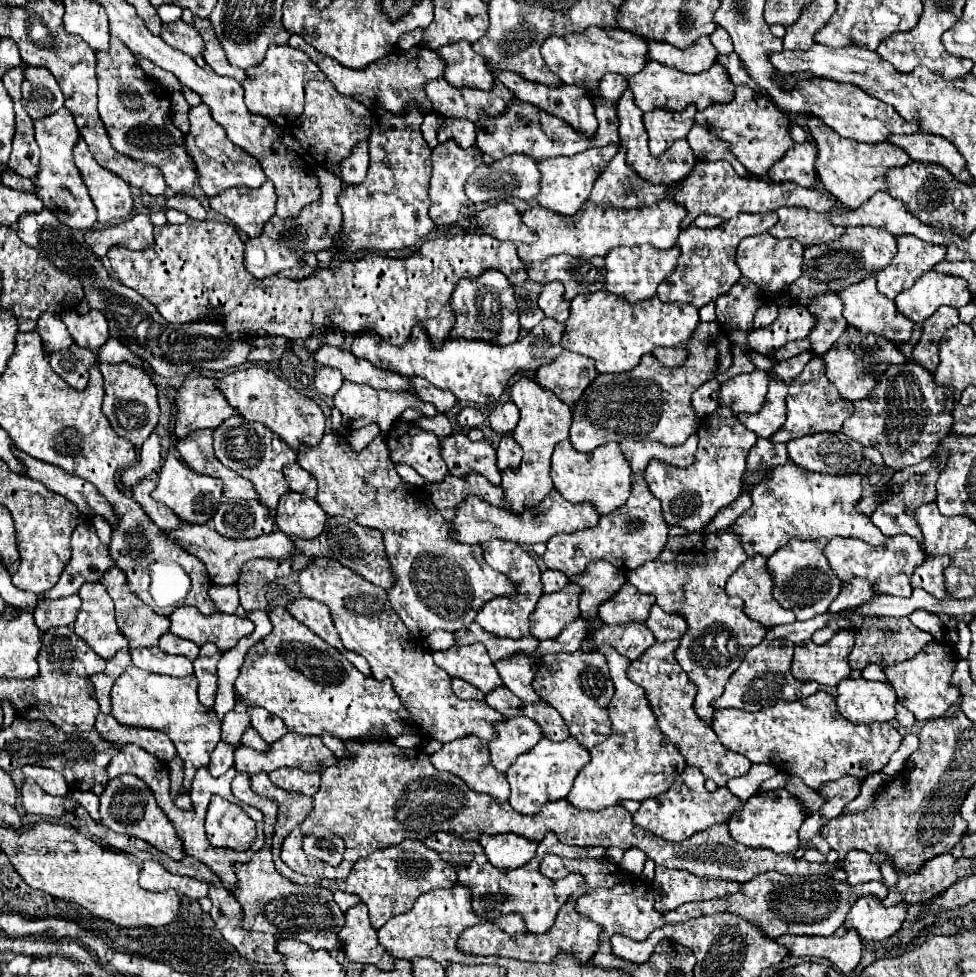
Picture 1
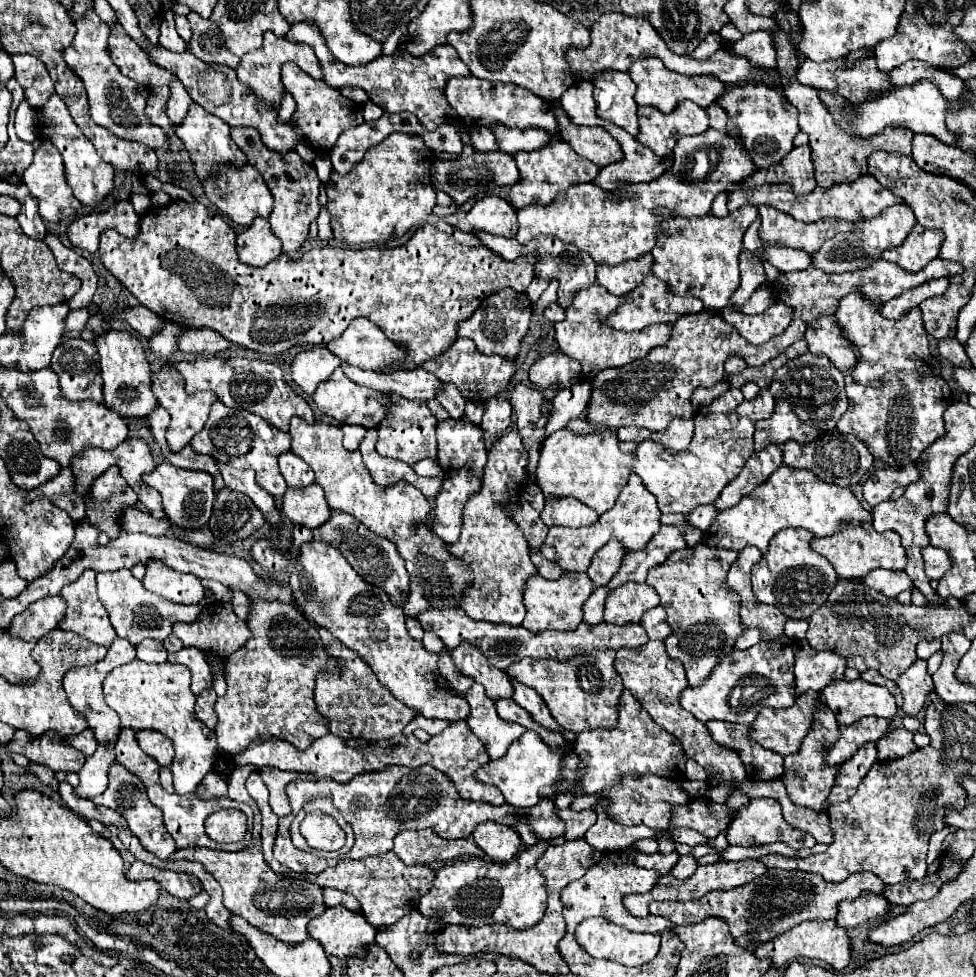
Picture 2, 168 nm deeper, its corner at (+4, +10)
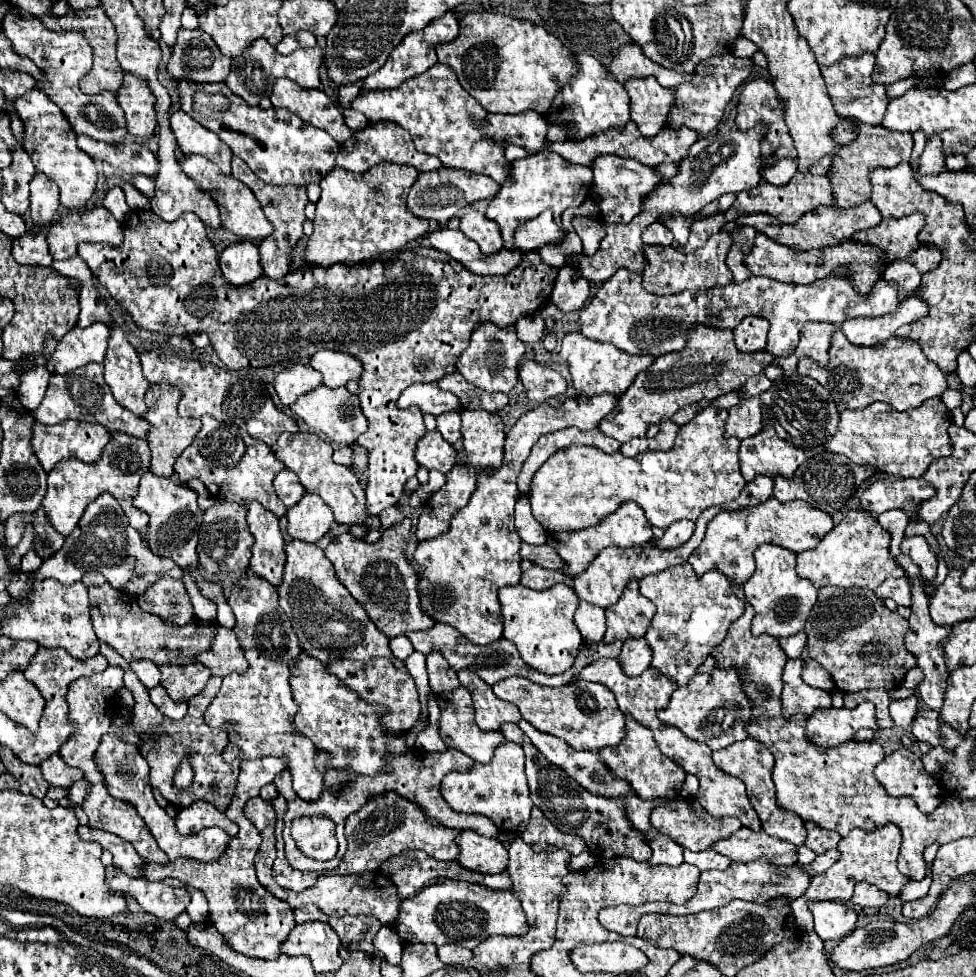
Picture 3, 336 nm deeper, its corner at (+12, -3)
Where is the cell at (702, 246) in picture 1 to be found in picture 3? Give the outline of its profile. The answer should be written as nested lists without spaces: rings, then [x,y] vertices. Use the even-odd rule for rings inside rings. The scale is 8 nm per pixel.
[[[726,230],[710,236],[710,240],[692,254],[682,254],[676,246],[660,246],[660,244],[644,245],[644,256],[648,266],[642,272],[642,284],[650,294],[678,294],[684,290],[696,290],[708,294],[708,290],[730,284],[732,272],[726,266],[726,254],[732,246],[732,238]]]

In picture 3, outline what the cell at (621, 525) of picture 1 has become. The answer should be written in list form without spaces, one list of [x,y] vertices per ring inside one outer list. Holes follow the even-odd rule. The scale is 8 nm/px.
[[[624,502],[620,504],[620,508],[616,512],[612,512],[610,516],[606,516],[600,526],[592,526],[592,528],[584,528],[584,530],[578,530],[578,532],[558,532],[558,534],[552,534],[548,538],[548,544],[558,550],[562,562],[564,562],[564,568],[562,568],[562,574],[568,576],[568,578],[576,578],[578,574],[582,574],[588,564],[608,546],[620,546],[620,548],[630,548],[630,546],[642,546],[646,542],[652,540],[652,528],[644,516],[644,510],[634,504],[634,502]]]

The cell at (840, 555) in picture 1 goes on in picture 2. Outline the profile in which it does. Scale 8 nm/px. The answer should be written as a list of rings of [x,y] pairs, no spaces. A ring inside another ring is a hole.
[[[844,525],[840,531],[832,533],[830,537],[814,537],[810,547],[816,553],[824,555],[832,563],[838,577],[842,577],[842,579],[866,577],[874,569],[900,571],[906,565],[906,553],[904,553],[904,547],[900,545],[900,535],[892,533],[892,531],[878,533],[878,531],[874,531],[874,527]]]

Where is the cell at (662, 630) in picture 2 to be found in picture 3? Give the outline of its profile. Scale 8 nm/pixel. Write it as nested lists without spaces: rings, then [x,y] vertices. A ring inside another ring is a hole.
[[[628,638],[628,642],[624,642],[620,664],[626,674],[640,676],[650,666],[650,662],[652,662],[652,648],[648,646],[646,638]]]

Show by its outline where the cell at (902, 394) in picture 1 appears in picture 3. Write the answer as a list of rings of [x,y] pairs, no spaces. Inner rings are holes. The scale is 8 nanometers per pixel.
[[[930,398],[924,406],[898,412],[884,402],[874,402],[862,410],[842,410],[838,432],[828,440],[826,450],[844,454],[856,464],[874,466],[894,478],[920,478],[932,460],[952,454],[948,438],[950,414],[940,398]]]

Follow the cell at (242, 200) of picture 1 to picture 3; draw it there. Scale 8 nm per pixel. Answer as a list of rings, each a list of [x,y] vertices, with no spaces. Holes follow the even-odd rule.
[[[186,156],[182,160],[182,170],[188,174],[188,178],[192,178],[194,182],[200,184],[200,188],[204,192],[208,192],[212,196],[212,200],[218,204],[218,212],[220,212],[220,226],[226,228],[228,232],[252,240],[252,242],[260,242],[262,238],[266,238],[272,232],[270,222],[264,218],[264,212],[260,208],[260,202],[256,200],[256,196],[252,194],[252,190],[242,184],[240,180],[236,180],[234,176],[224,176],[216,170],[216,166],[212,162],[208,162],[202,156]]]

